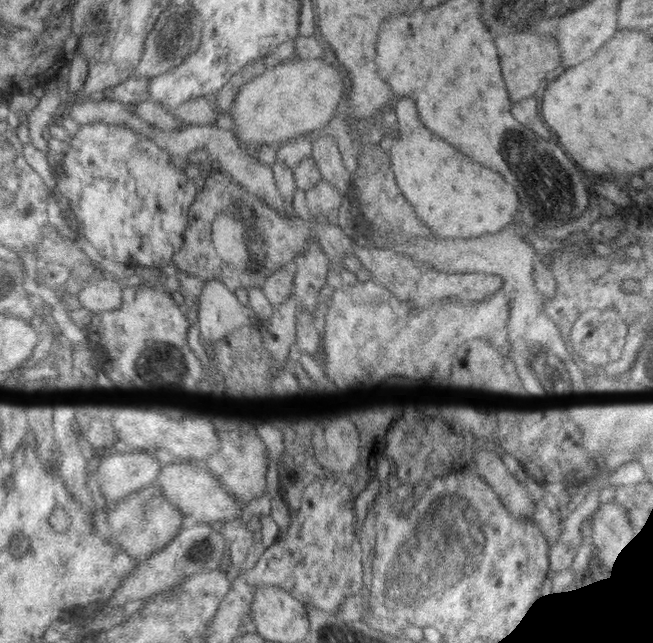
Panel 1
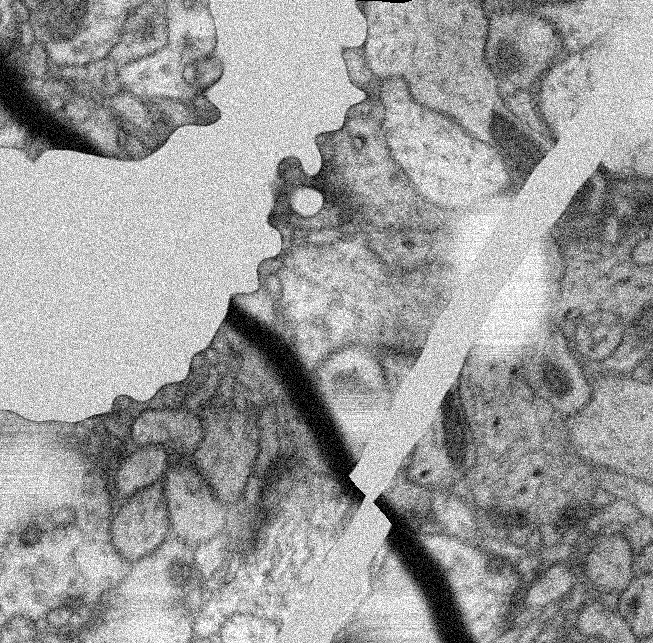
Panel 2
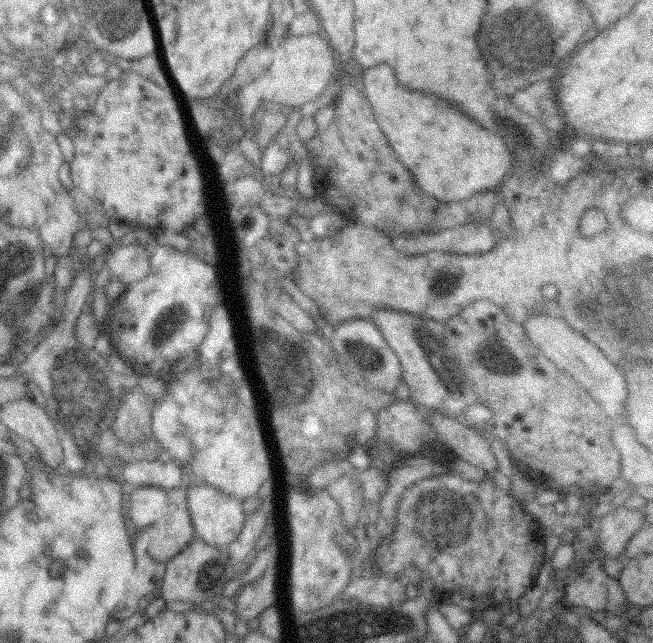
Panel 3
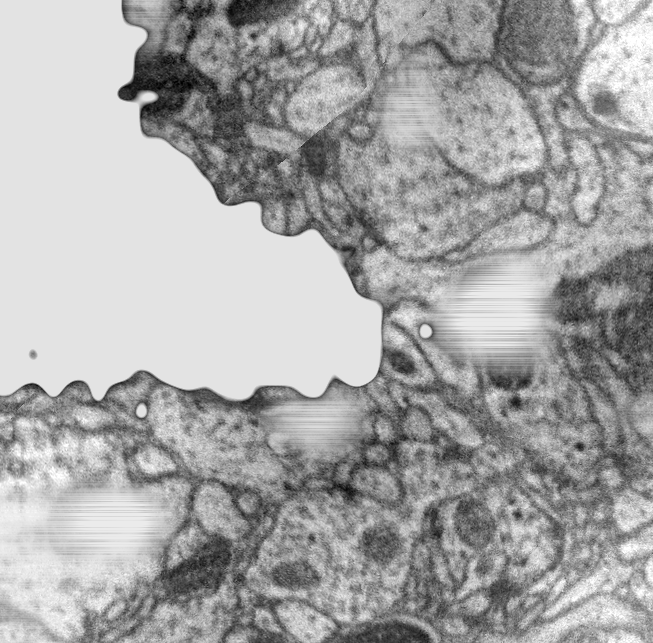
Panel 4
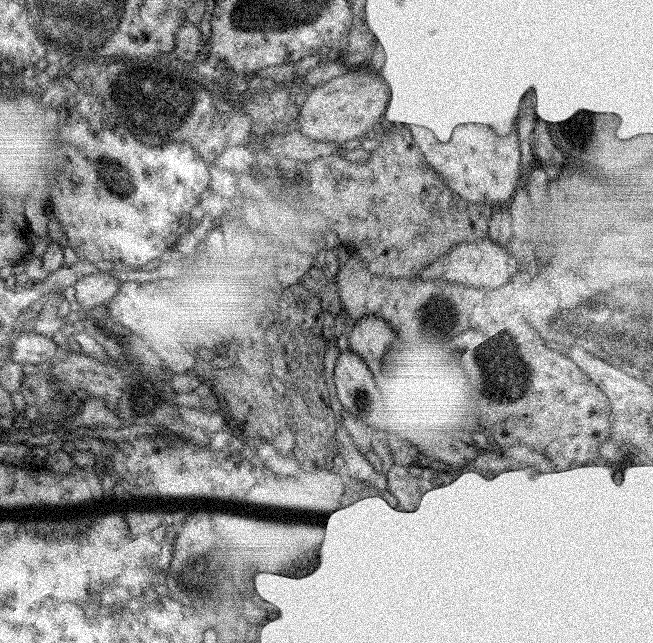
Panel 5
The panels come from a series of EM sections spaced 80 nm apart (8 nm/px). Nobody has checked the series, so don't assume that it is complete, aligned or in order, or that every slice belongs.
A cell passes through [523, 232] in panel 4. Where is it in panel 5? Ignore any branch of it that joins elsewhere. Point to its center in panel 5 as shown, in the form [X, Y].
[485, 264]

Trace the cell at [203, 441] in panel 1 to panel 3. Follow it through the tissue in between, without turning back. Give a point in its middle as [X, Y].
[149, 474]

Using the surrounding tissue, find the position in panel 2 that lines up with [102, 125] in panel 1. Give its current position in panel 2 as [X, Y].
[59, 106]

